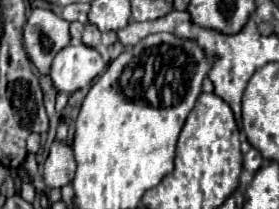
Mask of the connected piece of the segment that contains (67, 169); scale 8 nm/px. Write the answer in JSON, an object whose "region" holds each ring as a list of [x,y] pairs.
{"region":[[[54,141],[44,163],[44,181],[48,187],[64,187],[74,179],[76,157],[66,141]]]}

